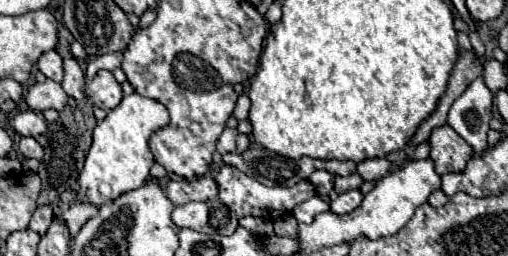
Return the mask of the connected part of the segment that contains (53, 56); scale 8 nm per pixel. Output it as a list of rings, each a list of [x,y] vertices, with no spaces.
[[[47,51],[47,53],[43,53],[39,57],[37,67],[47,79],[53,79],[53,81],[61,83],[63,81],[63,67],[61,67],[61,63],[63,63],[63,59],[61,59],[61,55],[57,51]]]

